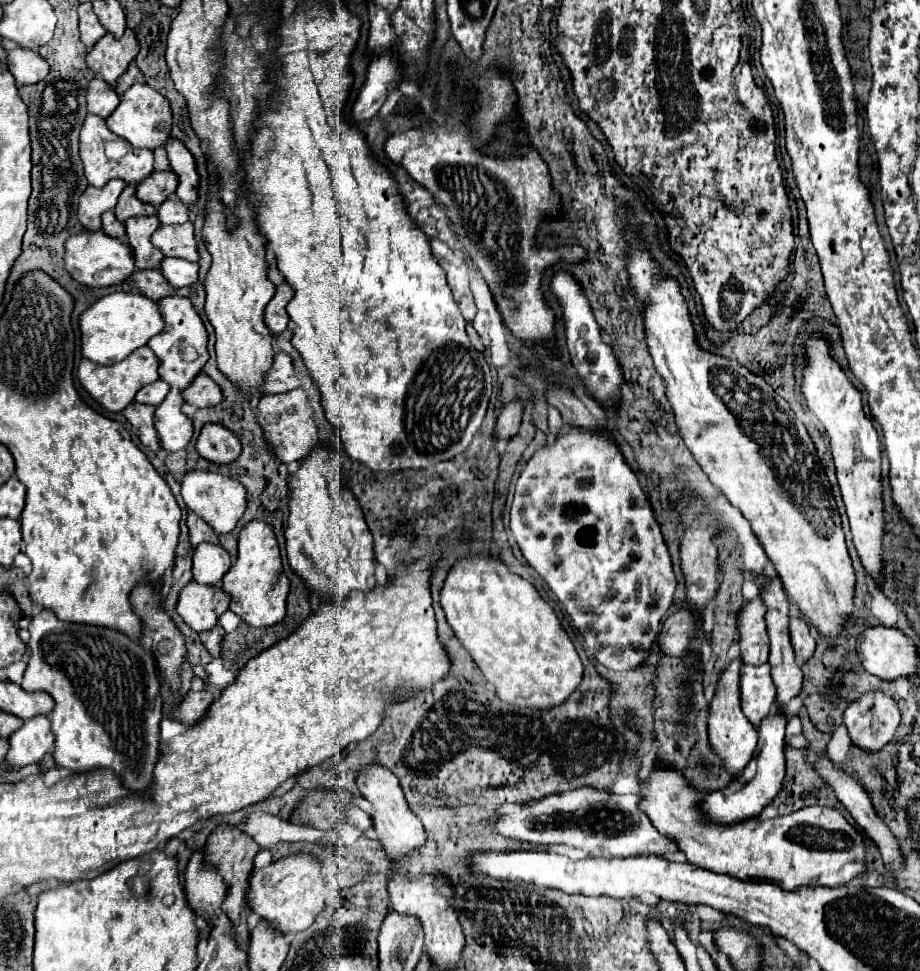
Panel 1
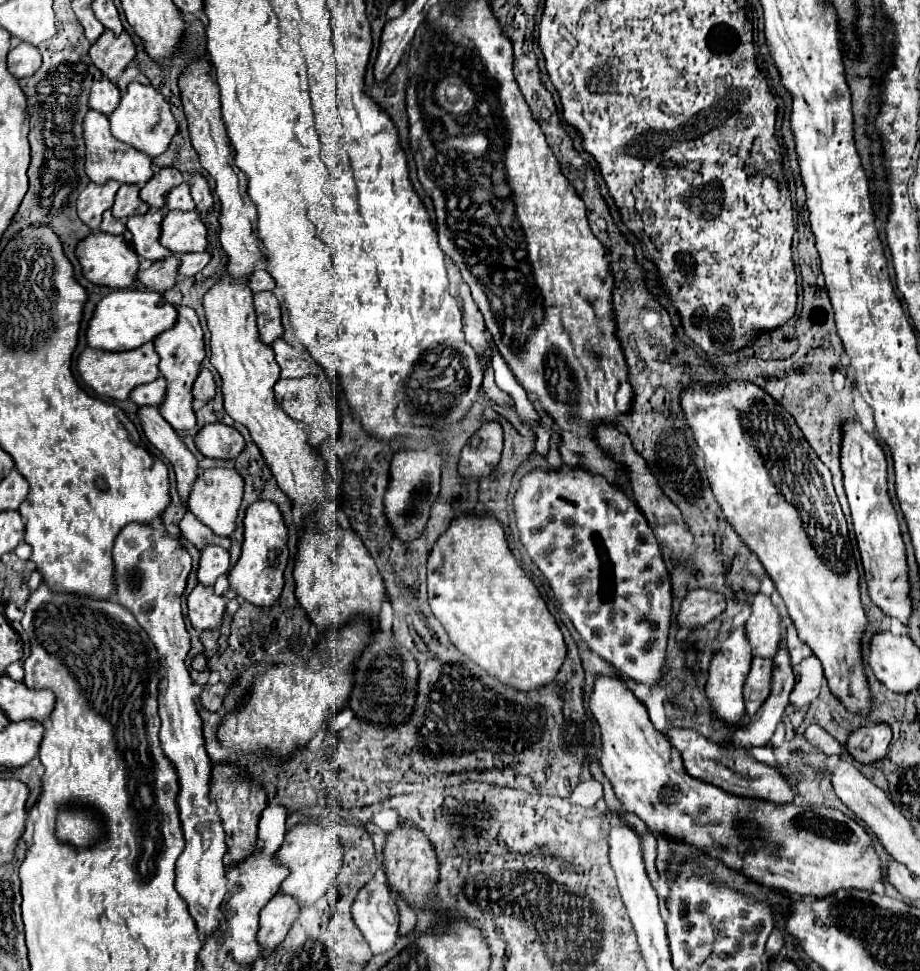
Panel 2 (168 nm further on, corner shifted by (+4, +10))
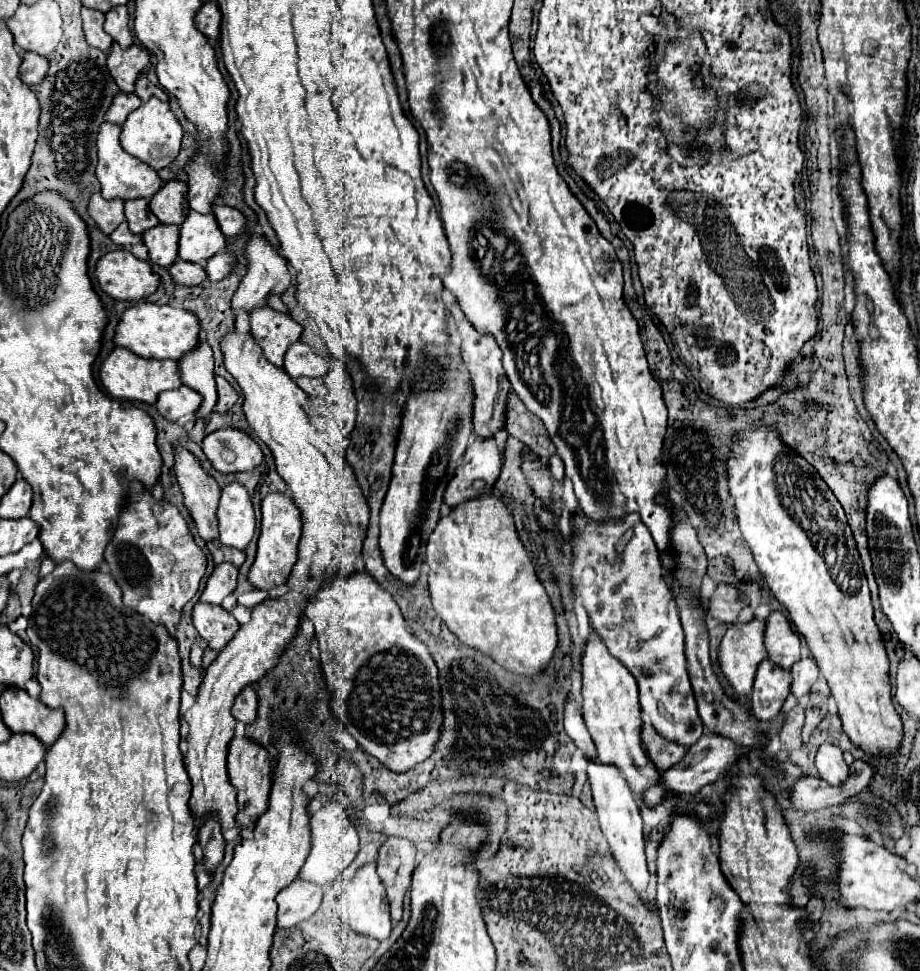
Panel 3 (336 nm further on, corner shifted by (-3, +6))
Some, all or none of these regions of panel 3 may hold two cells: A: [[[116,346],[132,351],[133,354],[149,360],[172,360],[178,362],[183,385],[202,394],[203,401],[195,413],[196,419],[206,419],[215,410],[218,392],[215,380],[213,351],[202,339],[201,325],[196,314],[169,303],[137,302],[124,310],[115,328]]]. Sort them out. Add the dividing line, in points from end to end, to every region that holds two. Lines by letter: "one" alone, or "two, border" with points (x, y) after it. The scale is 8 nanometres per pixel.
A: two, border (201, 339), (191, 351), (178, 362)

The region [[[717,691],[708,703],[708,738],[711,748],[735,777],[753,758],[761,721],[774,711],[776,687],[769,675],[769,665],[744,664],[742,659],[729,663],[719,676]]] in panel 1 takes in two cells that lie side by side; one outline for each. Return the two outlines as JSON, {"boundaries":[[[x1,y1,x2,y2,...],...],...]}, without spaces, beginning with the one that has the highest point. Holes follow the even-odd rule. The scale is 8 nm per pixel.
{"boundaries":[[[742,659,729,663,719,676,717,691,708,703,708,738,711,748,724,762,726,771,735,777,744,771,747,763,753,758,758,743,758,728,745,717,740,703,740,674,744,665]],[[744,664,740,674,740,703,745,714,755,728,774,711,776,687,769,675,769,665]]]}

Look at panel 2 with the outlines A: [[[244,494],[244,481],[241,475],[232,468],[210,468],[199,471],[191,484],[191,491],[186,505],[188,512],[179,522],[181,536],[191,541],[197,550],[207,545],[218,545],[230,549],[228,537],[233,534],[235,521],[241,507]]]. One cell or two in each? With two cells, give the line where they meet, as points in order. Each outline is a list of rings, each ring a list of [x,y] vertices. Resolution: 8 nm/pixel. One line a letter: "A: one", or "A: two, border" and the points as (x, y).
A: two, border (188, 512), (196, 516), (217, 534), (227, 537)

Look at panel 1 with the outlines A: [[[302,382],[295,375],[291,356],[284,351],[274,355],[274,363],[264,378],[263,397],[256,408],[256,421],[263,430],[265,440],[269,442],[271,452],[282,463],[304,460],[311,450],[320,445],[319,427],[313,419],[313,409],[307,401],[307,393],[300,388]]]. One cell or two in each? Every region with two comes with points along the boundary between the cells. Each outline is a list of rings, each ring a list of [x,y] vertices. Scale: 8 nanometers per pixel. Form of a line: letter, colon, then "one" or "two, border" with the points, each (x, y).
A: two, border (299, 388), (292, 388), (282, 393), (263, 394)

